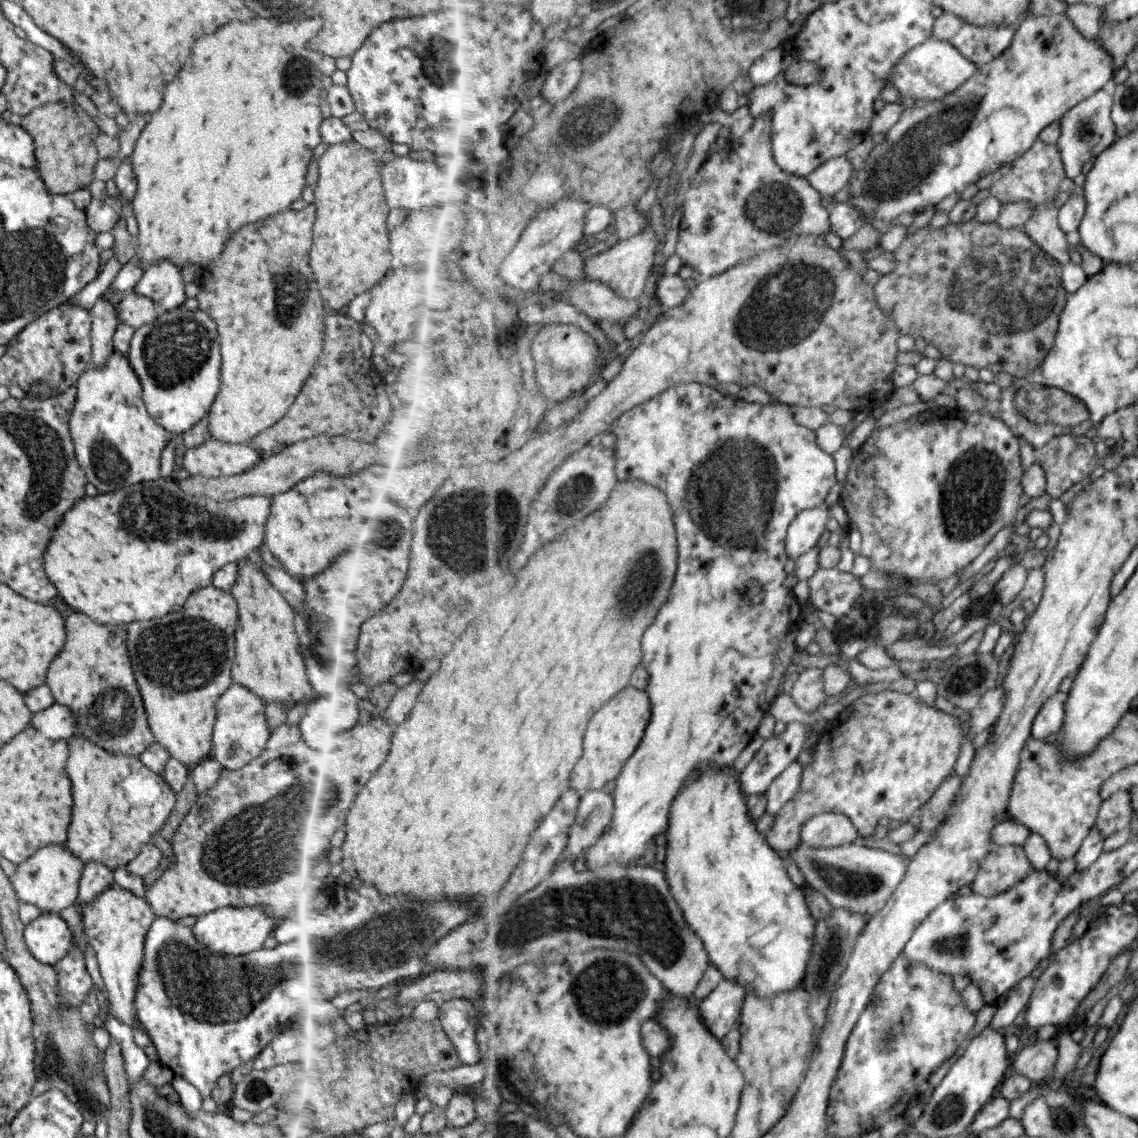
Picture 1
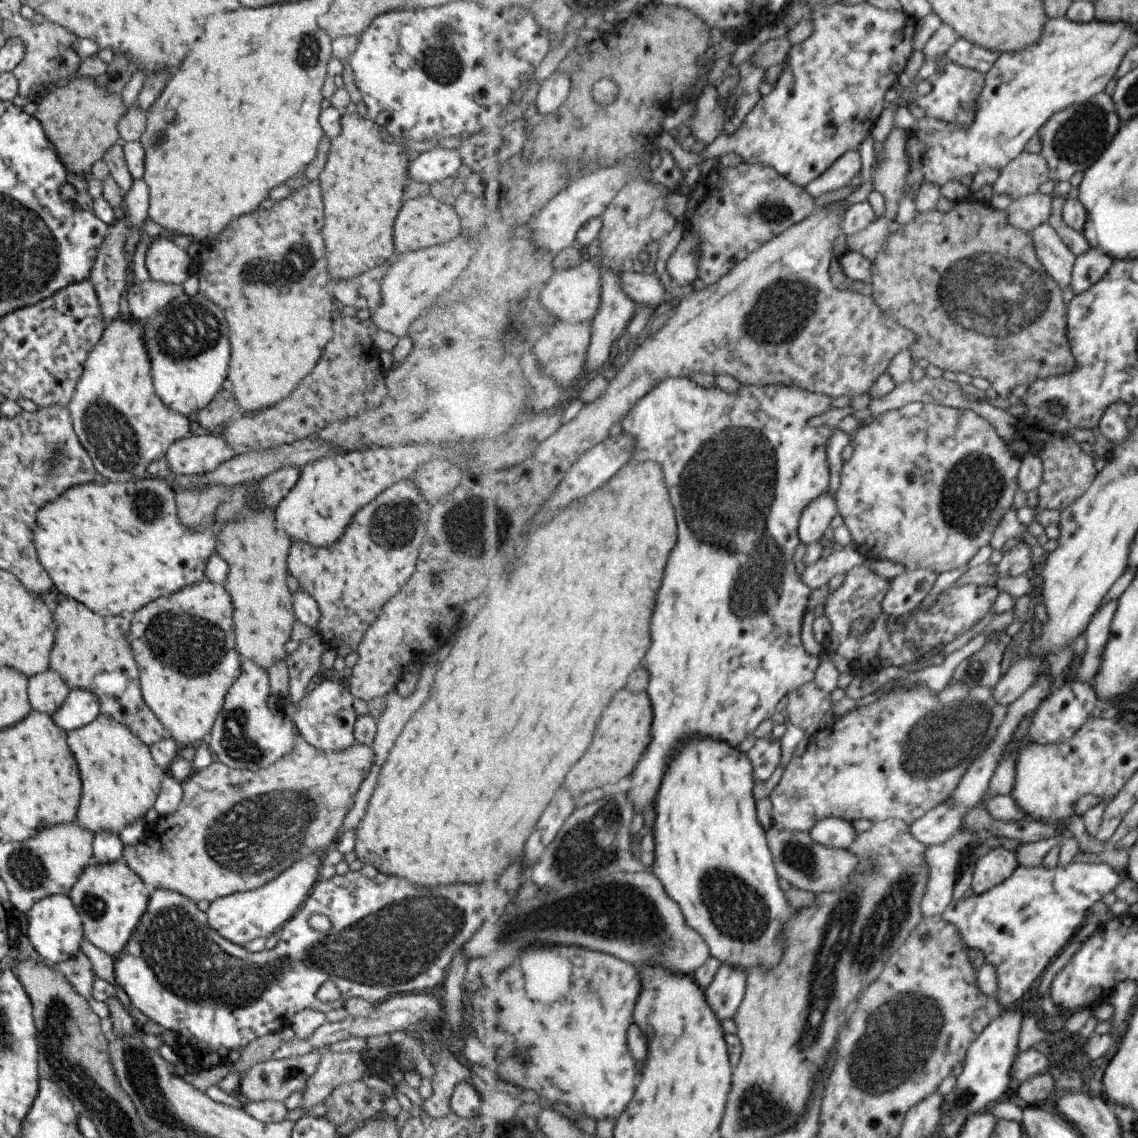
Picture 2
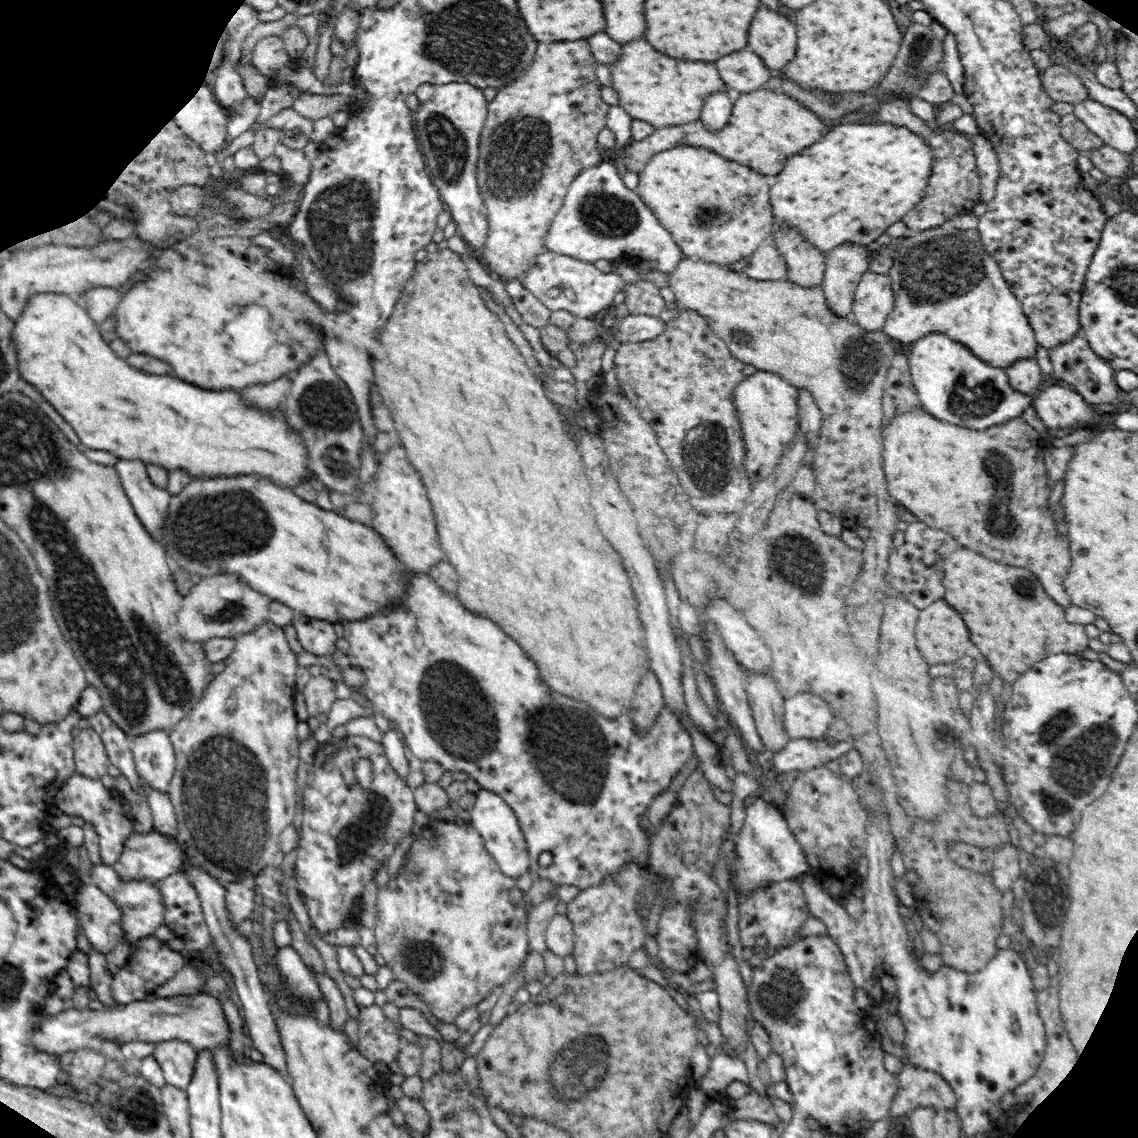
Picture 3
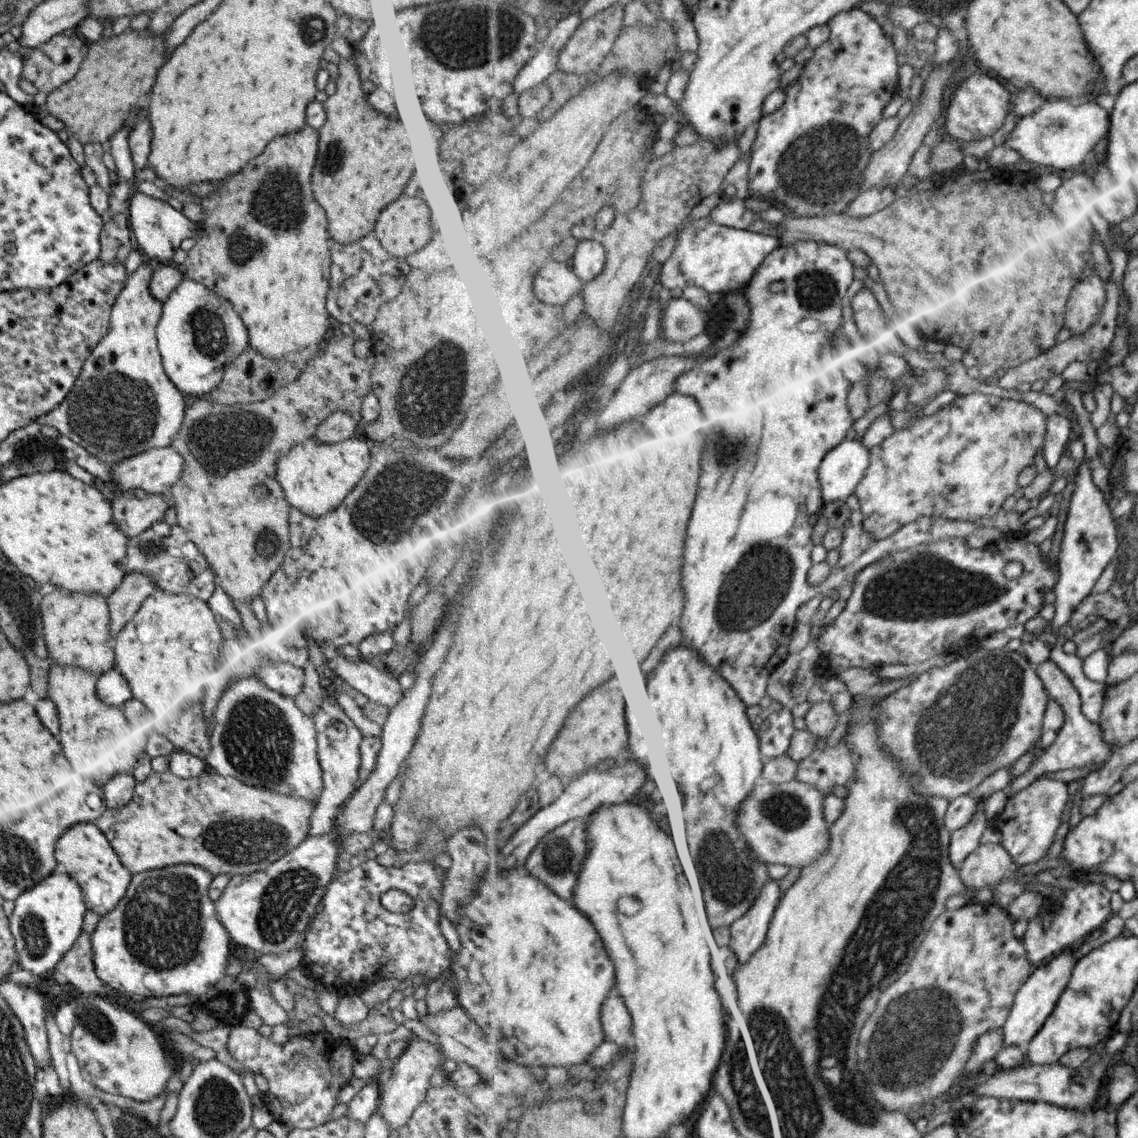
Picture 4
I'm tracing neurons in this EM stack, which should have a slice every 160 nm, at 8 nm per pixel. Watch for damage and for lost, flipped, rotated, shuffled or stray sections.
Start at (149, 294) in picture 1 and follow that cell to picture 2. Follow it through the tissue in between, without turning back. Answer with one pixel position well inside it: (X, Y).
(166, 262)

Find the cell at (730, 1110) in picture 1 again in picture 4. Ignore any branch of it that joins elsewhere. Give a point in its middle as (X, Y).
(665, 976)

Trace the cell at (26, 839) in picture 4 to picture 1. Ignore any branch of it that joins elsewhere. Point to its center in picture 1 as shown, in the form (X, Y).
(49, 880)

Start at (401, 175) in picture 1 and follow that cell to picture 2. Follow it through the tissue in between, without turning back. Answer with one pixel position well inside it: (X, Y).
(436, 164)

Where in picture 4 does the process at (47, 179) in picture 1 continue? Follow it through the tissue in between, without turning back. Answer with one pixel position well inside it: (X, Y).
(117, 75)

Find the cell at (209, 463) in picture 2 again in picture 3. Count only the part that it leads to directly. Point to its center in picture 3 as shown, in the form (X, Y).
(873, 300)

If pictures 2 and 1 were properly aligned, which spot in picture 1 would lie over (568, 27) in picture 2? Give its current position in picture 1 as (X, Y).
(569, 22)

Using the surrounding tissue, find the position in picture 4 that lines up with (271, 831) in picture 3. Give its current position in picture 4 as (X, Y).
(964, 672)

